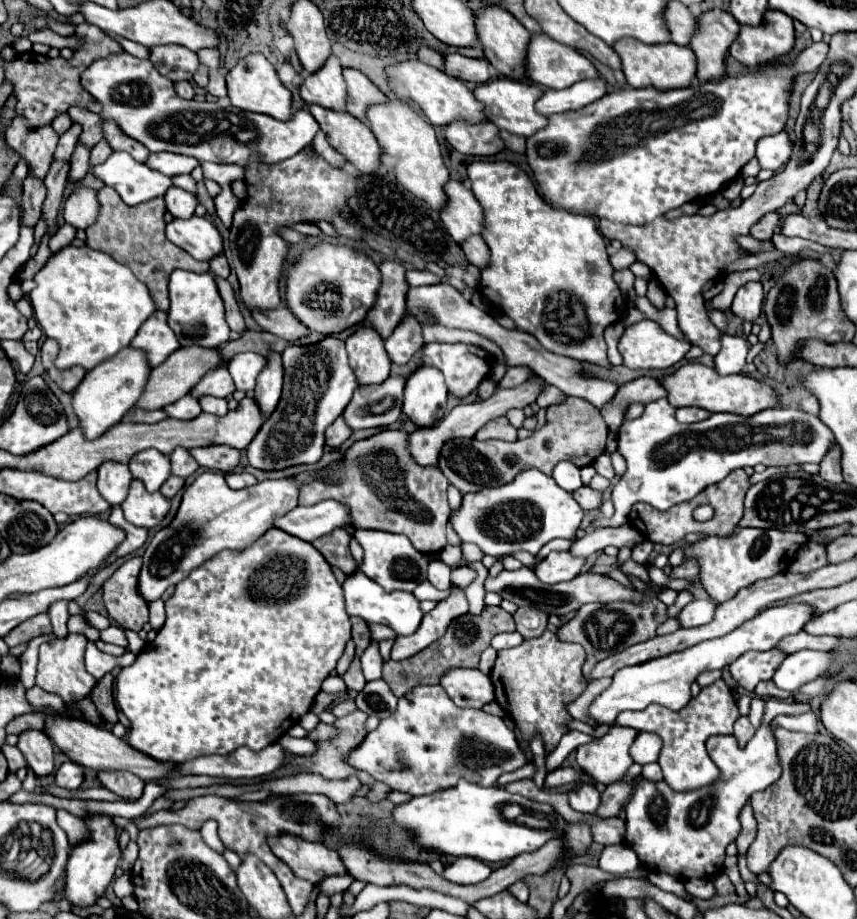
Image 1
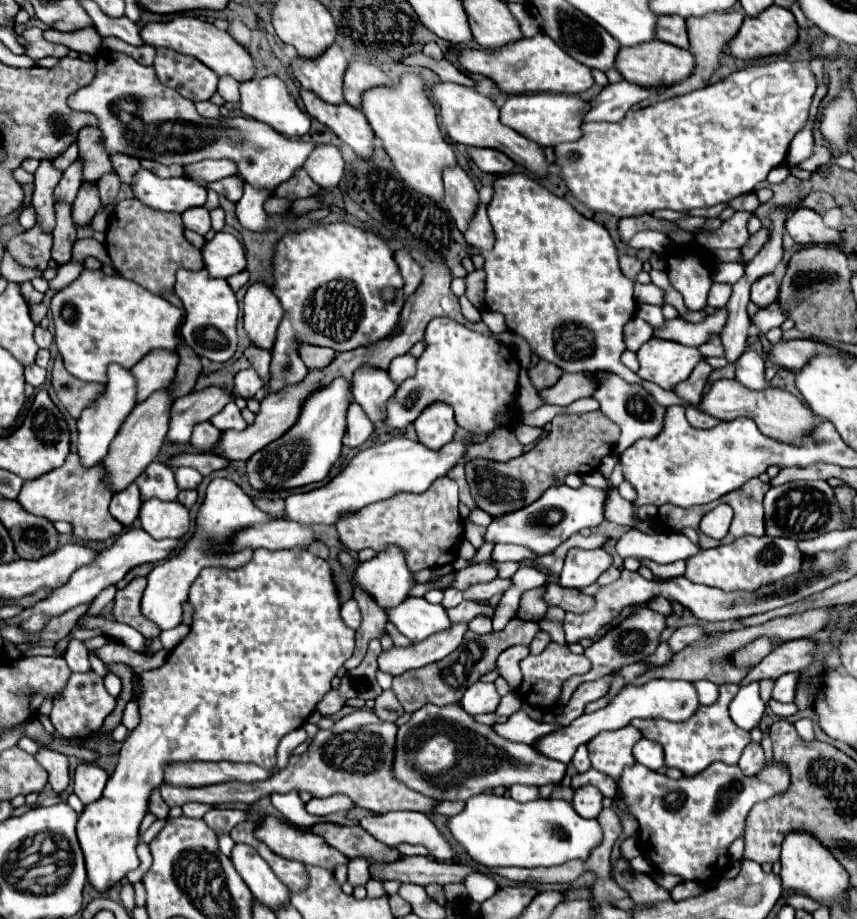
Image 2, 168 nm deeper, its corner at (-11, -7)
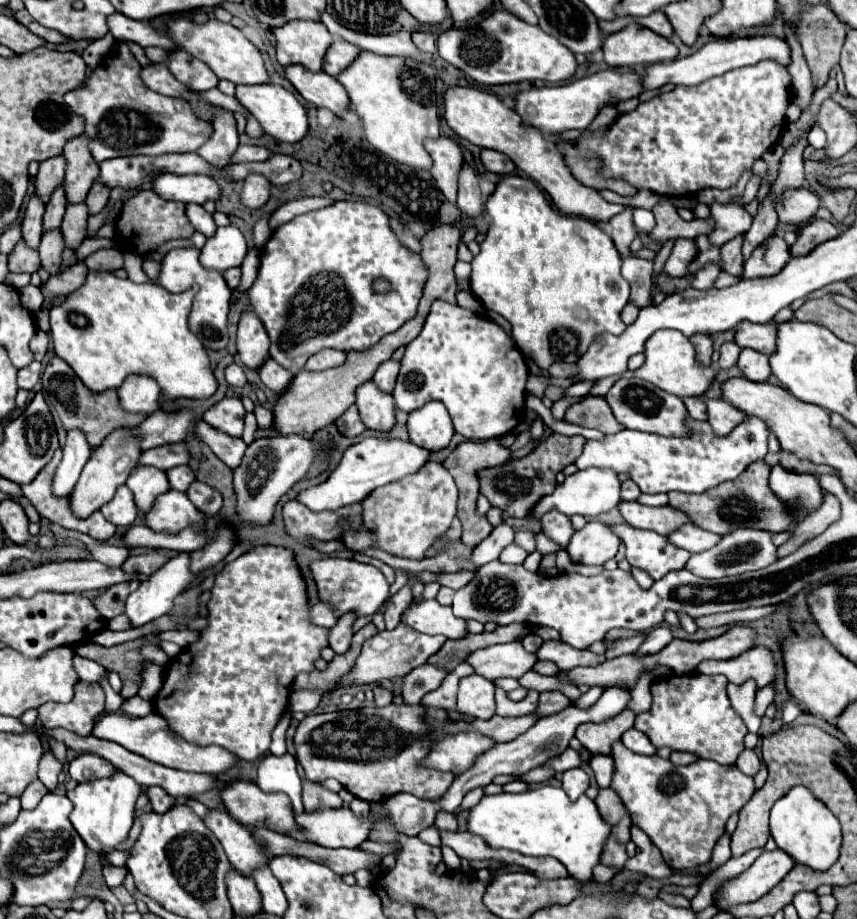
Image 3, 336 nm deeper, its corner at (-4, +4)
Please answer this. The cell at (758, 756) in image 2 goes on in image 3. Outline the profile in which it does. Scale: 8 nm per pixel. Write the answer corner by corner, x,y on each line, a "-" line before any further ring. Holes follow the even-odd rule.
745,749
741,755
739,755
739,759
737,759
737,763
735,763
745,775
749,775
749,777
755,777
755,773
759,771
759,767
761,767
761,761
759,761
759,757
755,755
755,751
751,751
751,749

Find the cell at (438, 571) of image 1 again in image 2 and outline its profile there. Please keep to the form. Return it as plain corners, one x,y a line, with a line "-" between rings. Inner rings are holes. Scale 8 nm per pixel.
448,586
444,590
444,600
442,600
442,606
444,608
450,608
450,606
458,606
462,602
462,592
454,586

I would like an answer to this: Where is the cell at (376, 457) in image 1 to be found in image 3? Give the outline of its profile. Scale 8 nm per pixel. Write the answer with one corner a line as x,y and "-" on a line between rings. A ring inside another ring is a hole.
425,463
417,473
399,481
377,487
363,499
363,527
361,531
347,529
343,543
351,549
379,547
391,555
407,559
423,559
425,551
451,525
457,513
457,485
441,463

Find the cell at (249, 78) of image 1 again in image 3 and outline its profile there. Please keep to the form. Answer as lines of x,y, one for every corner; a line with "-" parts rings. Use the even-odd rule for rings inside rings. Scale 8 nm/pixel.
267,83
267,85
237,85
235,97
239,99
239,103
243,107
247,107
251,111
251,115
259,121
261,129
277,141
297,143
309,131
307,113
303,109
303,105
295,99
295,95
291,95
289,91
285,91
279,85
271,85
271,83

